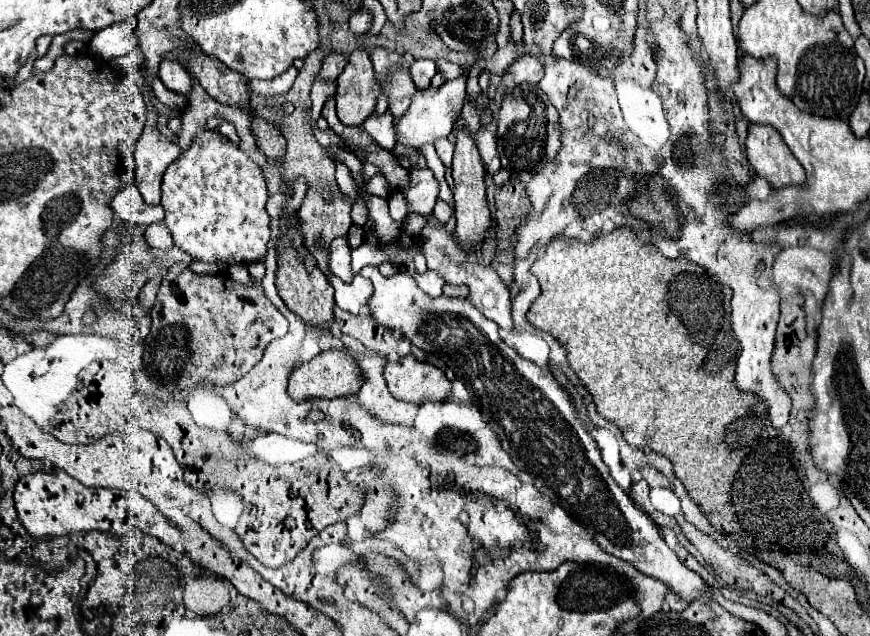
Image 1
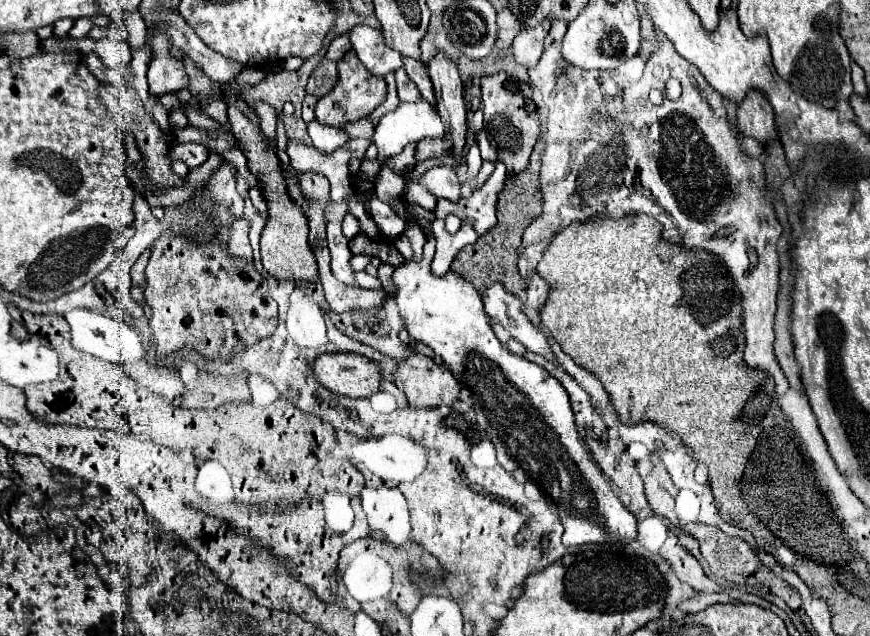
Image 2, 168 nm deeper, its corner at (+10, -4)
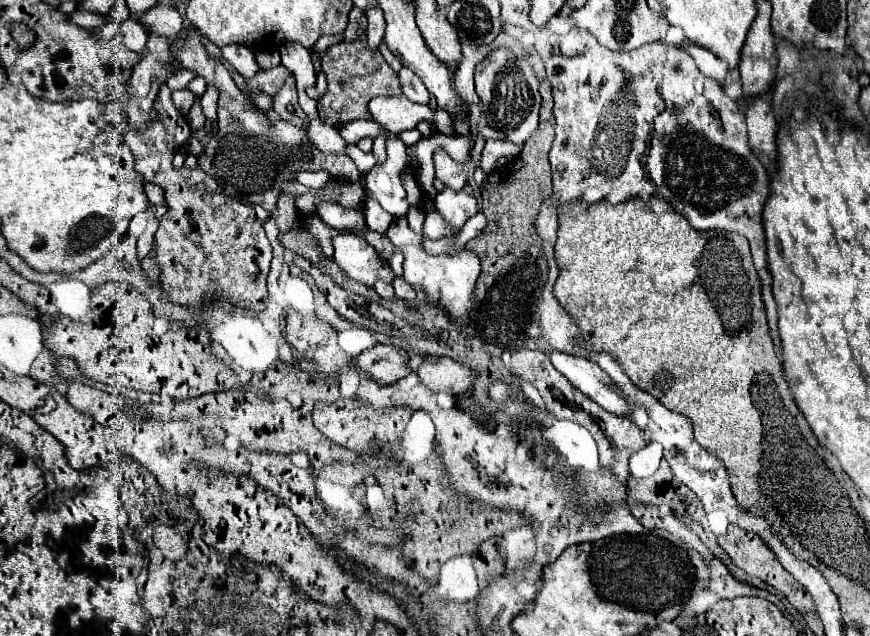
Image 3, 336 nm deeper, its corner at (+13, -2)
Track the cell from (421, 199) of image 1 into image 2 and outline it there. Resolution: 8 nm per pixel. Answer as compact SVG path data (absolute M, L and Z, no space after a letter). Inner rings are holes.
M446 166L430 168L424 172L424 176L418 180L428 192L432 192L436 198L446 198L450 202L460 200L460 182L456 178L456 172Z

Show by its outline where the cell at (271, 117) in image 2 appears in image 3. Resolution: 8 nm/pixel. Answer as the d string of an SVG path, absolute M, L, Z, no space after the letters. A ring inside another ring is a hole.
M279 64L271 70L261 70L253 80L247 80L247 86L253 90L263 90L269 96L275 96L287 76L291 76L291 72L283 64Z

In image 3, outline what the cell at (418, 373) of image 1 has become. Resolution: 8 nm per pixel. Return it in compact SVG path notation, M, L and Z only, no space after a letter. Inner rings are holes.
M427 356L419 364L417 374L423 384L433 392L449 392L455 396L471 390L473 380L477 376L475 370L447 356Z

